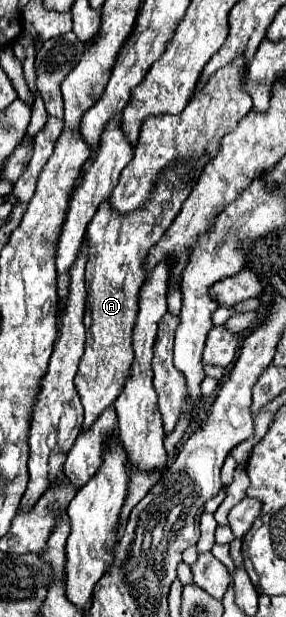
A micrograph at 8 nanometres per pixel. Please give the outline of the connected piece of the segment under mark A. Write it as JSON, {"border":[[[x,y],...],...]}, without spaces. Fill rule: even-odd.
{"border":[[[169,164],[153,189],[149,198],[149,212],[141,216],[117,216],[117,212],[109,212],[109,202],[101,206],[101,212],[93,216],[89,228],[87,228],[87,302],[85,302],[85,356],[81,358],[79,372],[75,376],[75,388],[79,392],[85,418],[83,428],[89,430],[91,424],[99,418],[99,414],[109,408],[117,396],[121,394],[133,366],[133,348],[131,348],[131,336],[133,326],[137,318],[137,302],[139,302],[139,290],[145,280],[145,272],[141,272],[145,264],[145,256],[149,248],[153,248],[165,230],[171,226],[175,216],[181,210],[181,204],[189,196],[192,186],[187,184],[189,178],[189,164]],[[125,280],[129,280],[129,290],[125,286]]]}

